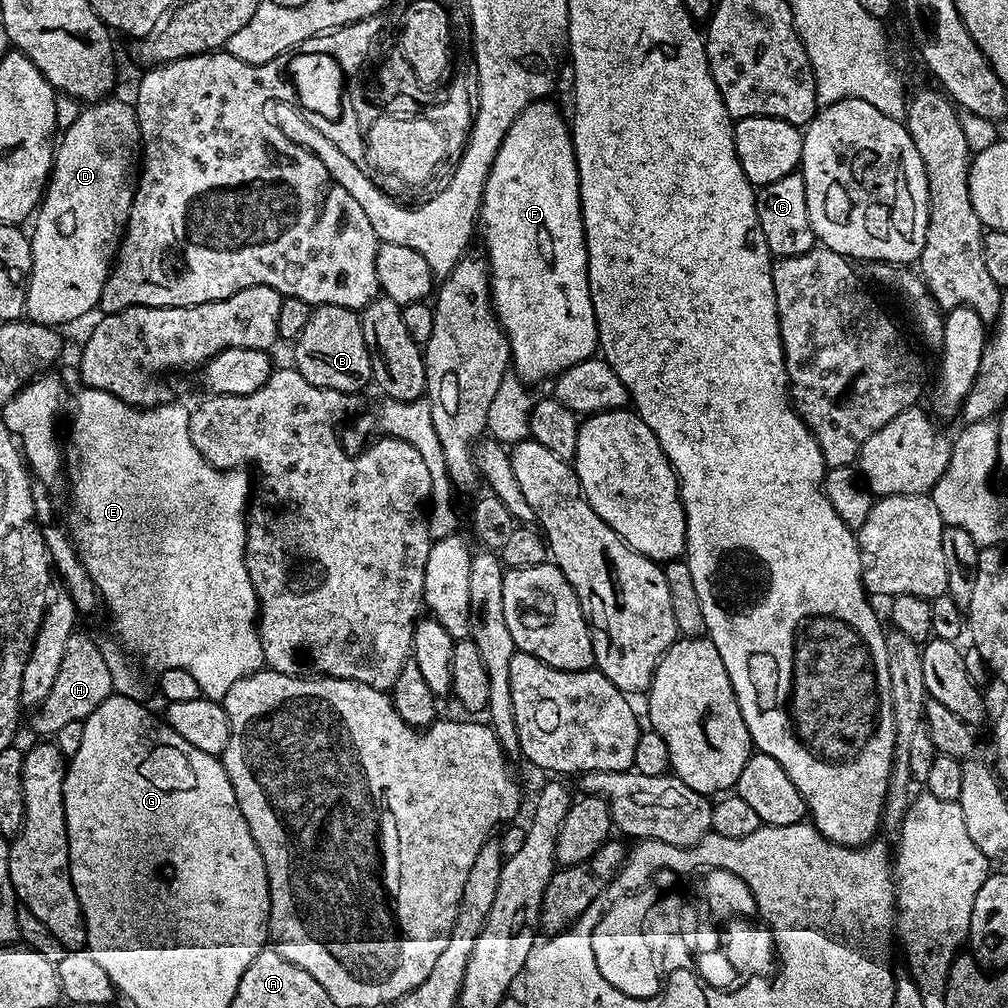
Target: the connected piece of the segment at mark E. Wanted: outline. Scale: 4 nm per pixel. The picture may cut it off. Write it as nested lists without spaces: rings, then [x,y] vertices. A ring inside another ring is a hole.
[[[133,408],[129,412],[75,412],[72,419],[72,452],[76,455],[76,469],[72,476],[72,513],[68,516],[67,531],[81,563],[88,571],[95,591],[104,599],[112,624],[120,635],[120,640],[132,652],[145,656],[152,664],[160,664],[161,669],[177,668],[198,682],[201,696],[210,700],[223,701],[226,690],[242,678],[261,671],[265,667],[264,651],[258,631],[258,605],[256,591],[250,582],[250,574],[244,561],[244,534],[246,531],[246,509],[250,503],[249,473],[239,468],[215,468],[190,442],[188,429],[189,409],[181,412],[159,412],[154,408]]]

